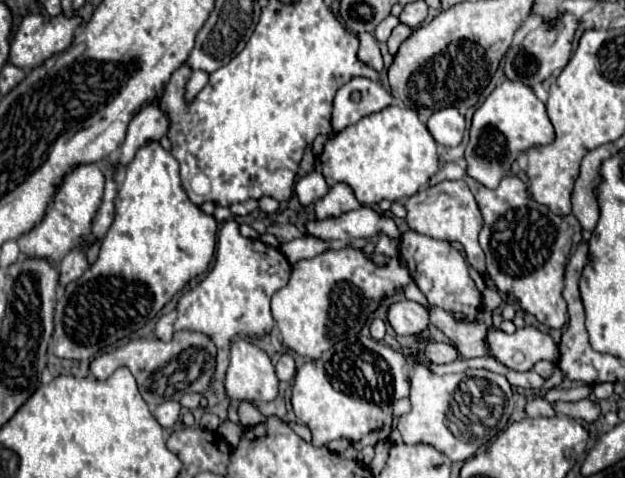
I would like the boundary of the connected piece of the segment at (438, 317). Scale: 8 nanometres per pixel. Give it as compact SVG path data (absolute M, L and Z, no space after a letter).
M439 307L427 309L429 323L441 329L459 349L463 357L483 357L489 355L485 349L485 329L489 329L491 313L483 311L475 323L457 323L449 313Z

